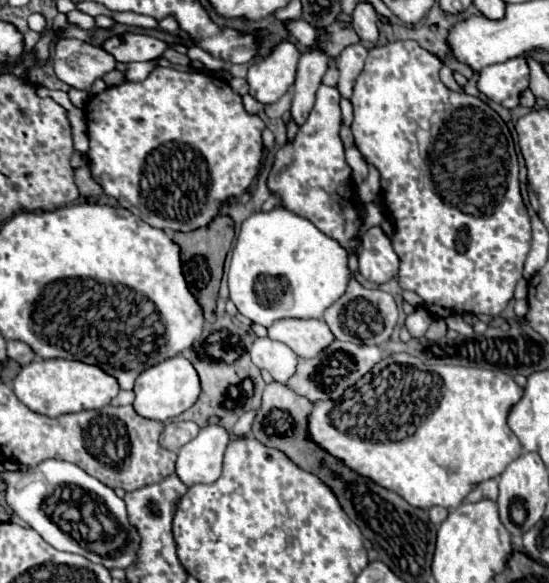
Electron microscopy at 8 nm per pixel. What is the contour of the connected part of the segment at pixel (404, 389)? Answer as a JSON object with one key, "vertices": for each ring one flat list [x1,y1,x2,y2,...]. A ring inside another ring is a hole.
{"vertices":[[391,354,389,358,385,356,383,360,379,360,373,366,373,370,369,370,359,382,349,386,337,400,319,400,319,402,315,402,313,410,309,412,309,418,307,418,307,438,311,442,315,442,321,450,325,450,333,458,337,458,339,462,343,462,347,468,357,472,359,476,371,478,375,484,379,484,379,486,399,494,401,498,405,498,415,508,423,508,423,510,429,510,433,506,455,508,481,482,480,474,483,474,483,480,495,478,495,476,499,476,507,468,509,462,513,462,515,458,521,456,521,444,519,444,517,436,511,432,511,428,507,426,507,412,521,396,523,396,523,390,515,384,515,380,509,374,503,374,501,370,465,368,465,366,447,366,447,364,427,366,417,356,411,356,411,354]]}

